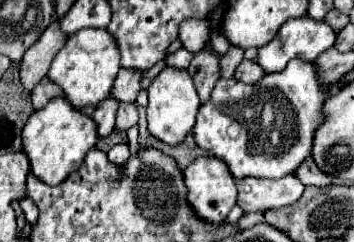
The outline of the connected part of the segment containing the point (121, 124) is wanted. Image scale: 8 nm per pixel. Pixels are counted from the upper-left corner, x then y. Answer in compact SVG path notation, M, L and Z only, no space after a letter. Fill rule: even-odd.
M134 102L120 104L118 114L116 114L116 128L118 130L128 130L134 124L138 124L138 106Z

